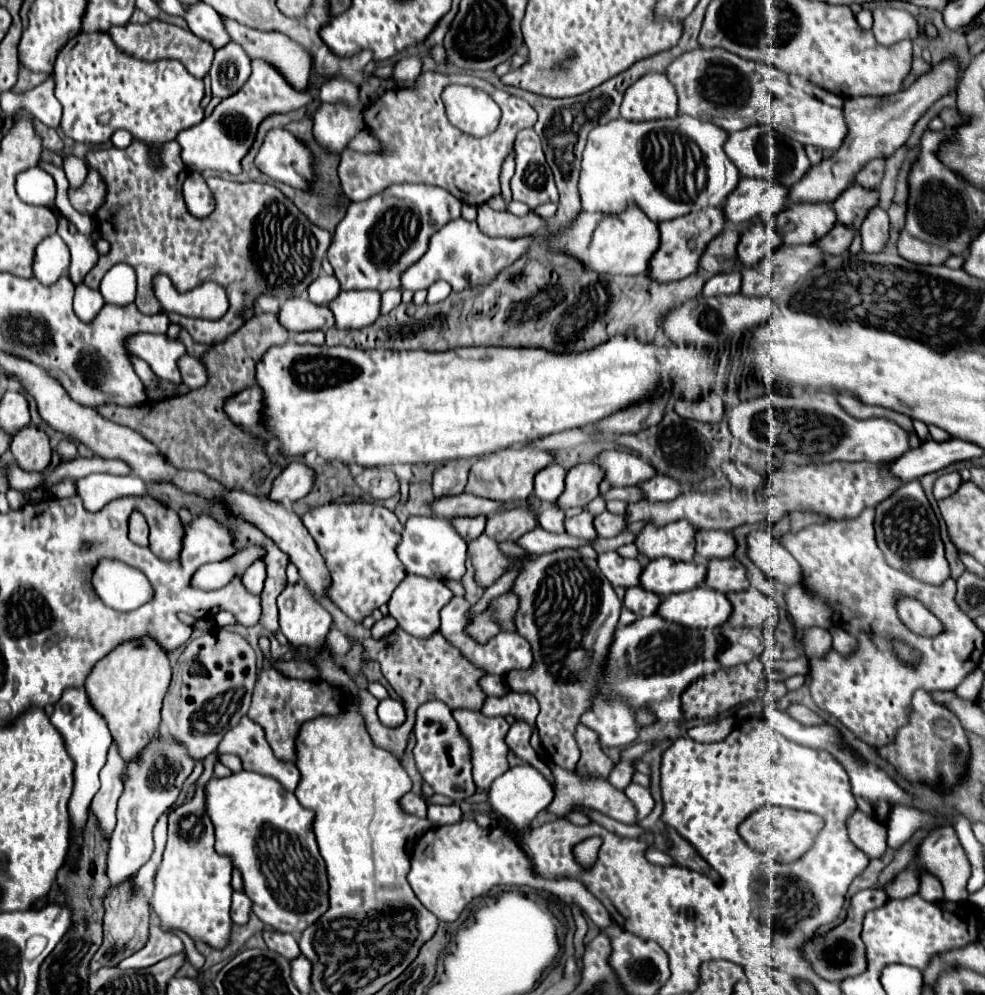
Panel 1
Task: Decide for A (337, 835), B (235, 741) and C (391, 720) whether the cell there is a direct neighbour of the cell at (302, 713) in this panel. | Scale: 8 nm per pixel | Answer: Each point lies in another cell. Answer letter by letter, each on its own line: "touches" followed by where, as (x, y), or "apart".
A: touches (319, 715)
B: touches (266, 740)
C: apart

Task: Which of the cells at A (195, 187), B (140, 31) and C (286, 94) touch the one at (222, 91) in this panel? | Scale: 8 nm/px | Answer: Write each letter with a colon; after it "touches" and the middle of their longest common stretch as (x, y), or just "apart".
A: apart
B: touches (211, 61)
C: touches (244, 82)

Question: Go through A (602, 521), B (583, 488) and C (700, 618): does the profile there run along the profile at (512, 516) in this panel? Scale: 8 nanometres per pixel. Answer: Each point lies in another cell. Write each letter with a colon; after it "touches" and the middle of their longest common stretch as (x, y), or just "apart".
A: apart
B: apart
C: apart

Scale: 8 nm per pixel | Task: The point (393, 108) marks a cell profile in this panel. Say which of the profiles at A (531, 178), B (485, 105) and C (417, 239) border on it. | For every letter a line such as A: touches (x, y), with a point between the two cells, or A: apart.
A: touches (516, 134)
B: touches (461, 129)
C: touches (410, 182)

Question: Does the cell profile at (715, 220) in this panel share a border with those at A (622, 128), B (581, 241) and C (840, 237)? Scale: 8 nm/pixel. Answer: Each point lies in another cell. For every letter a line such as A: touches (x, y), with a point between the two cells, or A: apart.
A: touches (689, 213)
B: touches (656, 248)
C: apart

